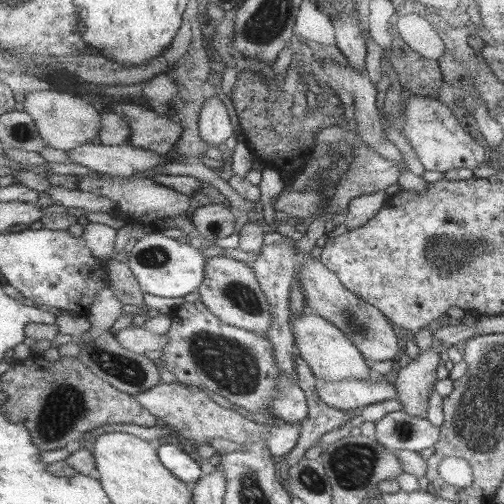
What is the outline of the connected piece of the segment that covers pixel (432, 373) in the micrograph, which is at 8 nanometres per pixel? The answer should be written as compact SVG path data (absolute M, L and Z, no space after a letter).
M431 347L421 351L416 359L411 360L398 371L396 378L397 398L402 409L411 416L425 417L431 402L431 394L436 390L437 366L443 356Z

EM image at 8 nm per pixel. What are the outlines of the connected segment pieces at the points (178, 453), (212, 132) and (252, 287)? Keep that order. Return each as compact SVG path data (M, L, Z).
M175 443L162 444L157 446L157 449L165 468L193 490L203 474L201 466L193 459L193 455L190 452L185 452Z
M214 94L205 102L201 111L199 127L201 138L216 147L234 137L237 125L233 110L221 94Z
M227 255L211 257L206 266L204 282L198 292L205 306L225 324L269 337L273 326L272 304L250 264Z

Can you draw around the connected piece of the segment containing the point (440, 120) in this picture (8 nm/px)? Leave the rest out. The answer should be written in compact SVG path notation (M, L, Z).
M407 104L404 110L405 137L427 171L449 172L455 168L475 170L487 160L487 150L477 143L455 118L456 110L445 104Z

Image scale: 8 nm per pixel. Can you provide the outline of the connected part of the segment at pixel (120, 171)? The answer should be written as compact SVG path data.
M87 143L66 151L70 162L86 166L97 173L126 178L138 172L163 165L161 154L137 148L130 143L124 145L98 145Z

